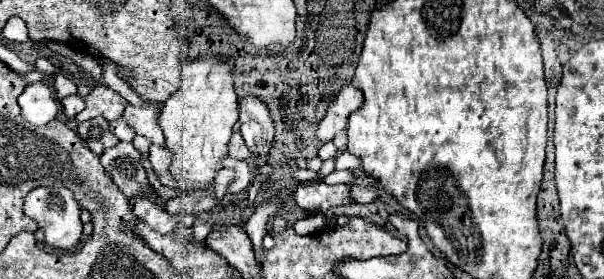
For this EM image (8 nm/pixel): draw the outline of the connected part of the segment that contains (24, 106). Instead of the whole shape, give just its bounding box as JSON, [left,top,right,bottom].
[18,82,58,126]

